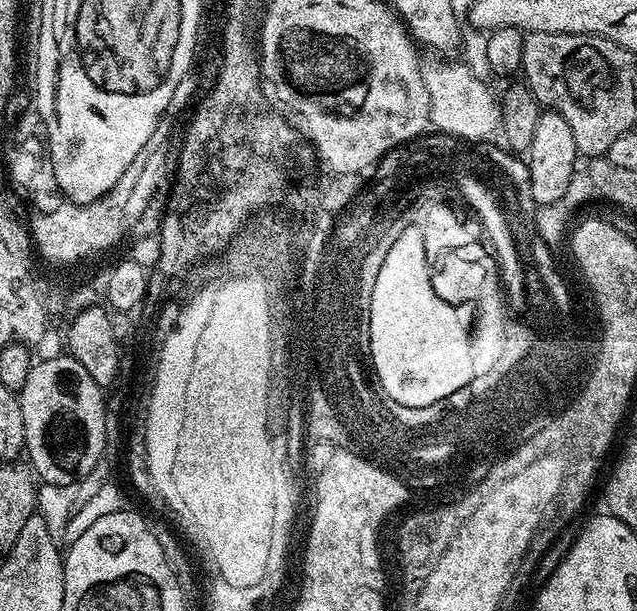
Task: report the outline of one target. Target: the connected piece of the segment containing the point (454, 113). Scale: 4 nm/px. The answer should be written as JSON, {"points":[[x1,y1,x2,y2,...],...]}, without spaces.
{"points":[[433,63,424,68,425,84,429,101,430,124,442,134,454,136,470,143,490,140,501,124,501,104,498,96,489,91,486,80,481,77,469,79,445,79,441,67]]}

